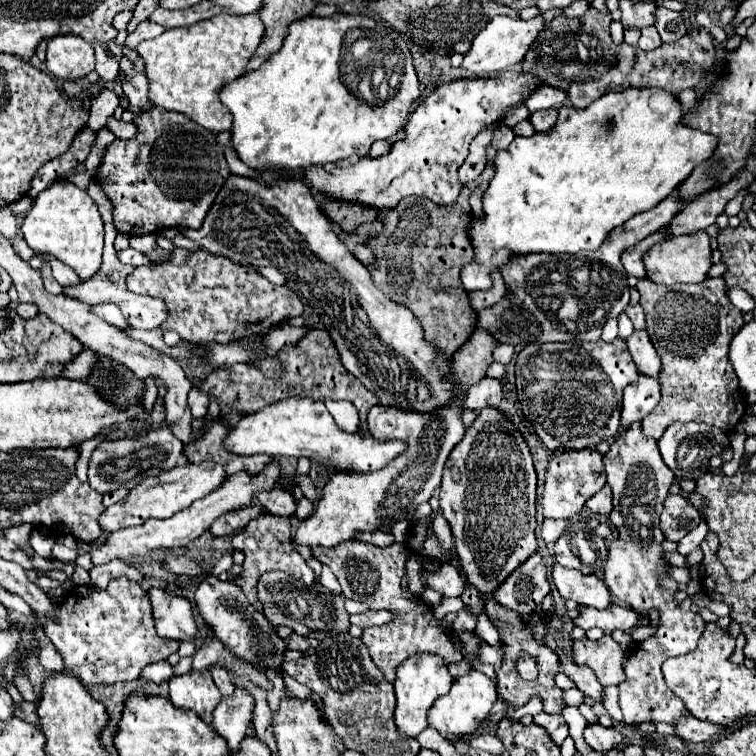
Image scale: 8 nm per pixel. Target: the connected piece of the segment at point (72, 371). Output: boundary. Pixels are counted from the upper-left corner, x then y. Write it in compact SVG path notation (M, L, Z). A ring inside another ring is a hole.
M81 350L73 360L69 360L61 372L63 378L75 378L81 380L81 374L89 374L89 362L93 362L93 358L89 358L91 350Z

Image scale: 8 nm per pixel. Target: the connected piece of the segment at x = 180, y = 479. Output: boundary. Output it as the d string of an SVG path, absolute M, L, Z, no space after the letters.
M215 462L175 466L173 470L169 470L165 474L145 478L145 482L141 482L141 486L135 486L133 490L129 490L125 500L109 506L99 516L99 526L105 532L113 532L113 530L127 528L127 526L139 526L139 524L147 522L149 518L171 518L173 514L191 506L193 500L199 500L199 498L207 496L211 490L215 490L217 486L221 486L221 482L225 482L225 478L227 478L227 474L225 474L223 466L215 464Z

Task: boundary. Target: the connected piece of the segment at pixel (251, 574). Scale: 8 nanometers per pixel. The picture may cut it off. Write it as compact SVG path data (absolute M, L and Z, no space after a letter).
M263 512L261 518L255 518L253 522L249 522L247 528L243 528L241 532L237 532L231 540L233 550L243 552L245 560L243 560L243 572L235 578L235 584L245 592L247 600L257 606L257 610L261 610L261 602L257 602L257 578L269 570L283 570L289 576L293 576L295 580L303 580L307 586L313 584L313 570L307 566L305 558L291 546L291 524L289 518L281 518L269 512Z

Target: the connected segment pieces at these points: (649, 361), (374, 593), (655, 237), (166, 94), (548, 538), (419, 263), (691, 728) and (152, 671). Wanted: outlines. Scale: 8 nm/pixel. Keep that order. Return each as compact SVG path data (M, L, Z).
M635 330L633 336L627 338L629 352L633 356L633 362L637 366L639 374L659 378L661 372L661 360L657 358L657 352L653 350L653 344L649 342L649 336L645 330Z
M343 542L341 546L335 548L317 548L313 550L313 556L333 570L335 578L343 588L345 598L365 602L373 610L389 610L391 614L395 614L393 622L377 628L367 628L363 630L361 638L365 640L371 660L383 672L387 682L395 682L397 666L415 654L423 652L437 654L445 660L447 666L463 660L463 654L451 642L449 632L445 632L439 626L439 620L435 618L433 610L429 610L429 606L421 602L421 594L401 590L401 578L405 574L405 560L407 560L403 544L377 548L367 542Z
M669 224L663 226L659 232L651 234L649 238L645 238L643 242L639 242L637 246L631 246L629 250L625 250L625 254L621 256L621 262L627 270L629 276L635 276L635 278L643 278L645 276L645 268L643 268L643 254L649 250L649 246L653 246L655 242L661 242L669 238Z
M221 14L211 20L201 20L189 28L169 28L161 36L141 42L137 52L145 60L149 100L165 110L185 114L211 132L231 130L231 112L221 104L219 92L225 84L245 72L245 66L257 52L263 34L265 26L259 14Z
M557 520L557 522L543 522L539 538L541 538L541 540L547 544L547 546L553 546L553 544L559 540L559 536L565 532L567 524L569 524L567 520Z
M465 184L459 198L449 206L437 206L427 198L407 196L395 208L377 212L383 230L367 242L375 254L369 272L377 288L407 306L421 320L425 338L433 338L447 354L455 354L477 324L477 312L467 304L467 292L459 280L461 268L473 260L467 226L473 220L469 196L475 188L477 184Z
M689 716L689 722L685 722L685 726L675 726L675 734L687 742L709 742L723 734L723 730L723 726L701 722L693 716Z
M157 662L157 664L149 664L141 670L139 678L141 680L147 680L147 682L165 682L173 676L173 668L169 662Z

